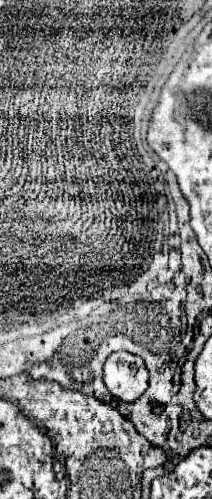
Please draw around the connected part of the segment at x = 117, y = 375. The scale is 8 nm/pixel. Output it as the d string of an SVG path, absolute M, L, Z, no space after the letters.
M114 352L104 364L104 382L112 396L134 402L148 388L144 360L130 352Z

